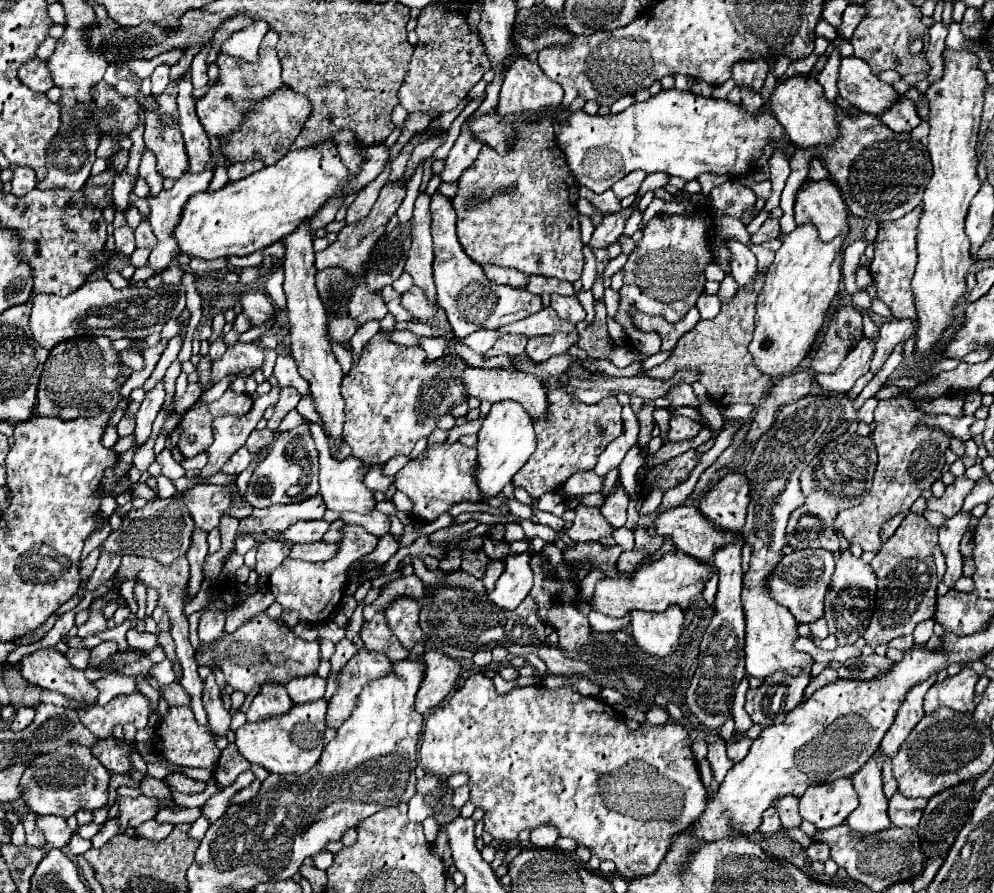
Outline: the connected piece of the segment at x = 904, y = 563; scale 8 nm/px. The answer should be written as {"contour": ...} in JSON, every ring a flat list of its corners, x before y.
{"contour":[[910,513,894,537,878,551,872,559,872,569,878,577,878,593,876,593,876,611,868,629,864,631,864,641,870,647,878,647,882,643,890,643,894,637,908,635,920,621,932,619,936,609,936,565,932,557,932,549,938,543,938,529,932,527,924,515]]}

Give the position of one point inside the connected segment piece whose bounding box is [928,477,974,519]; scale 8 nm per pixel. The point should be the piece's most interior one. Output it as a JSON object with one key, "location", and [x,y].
{"location":[950,503]}

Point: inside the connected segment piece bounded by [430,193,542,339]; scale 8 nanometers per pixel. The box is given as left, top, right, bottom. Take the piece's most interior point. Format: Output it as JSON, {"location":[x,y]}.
{"location":[471,303]}

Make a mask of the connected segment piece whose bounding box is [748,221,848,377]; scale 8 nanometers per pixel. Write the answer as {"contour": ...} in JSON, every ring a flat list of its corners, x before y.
{"contour":[[810,221,798,225,782,239,782,247,776,251,776,259,766,273,766,283,758,293,756,329,748,347,756,367,762,373,770,377,788,375,808,355,830,309,830,303,838,293,842,277,840,251,844,251,846,243,846,235,838,235,830,243,820,241,818,231]]}

